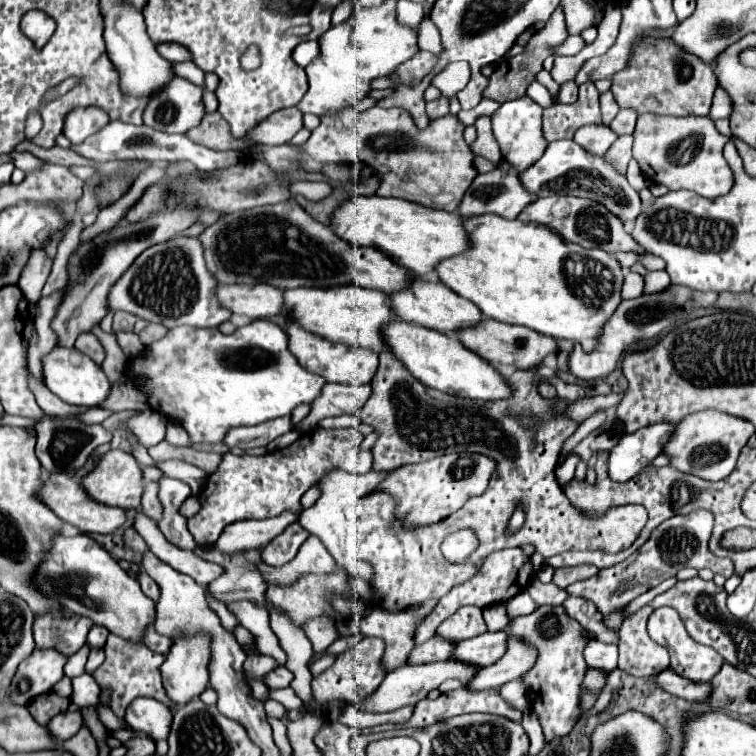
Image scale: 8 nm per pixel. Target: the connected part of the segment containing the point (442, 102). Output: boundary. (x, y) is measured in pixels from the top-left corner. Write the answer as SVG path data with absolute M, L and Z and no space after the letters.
M440 97L440 99L432 101L432 103L426 103L426 113L428 113L430 121L448 115L448 99L446 97Z

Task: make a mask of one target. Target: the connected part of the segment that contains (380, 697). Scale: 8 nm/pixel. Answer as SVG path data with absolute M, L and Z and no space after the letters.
M440 661L440 663L426 663L426 665L406 665L406 667L400 667L392 673L388 673L382 681L382 685L372 691L366 699L362 699L356 707L360 711L366 711L366 713L386 713L386 711L396 711L400 707L406 707L406 705L414 705L418 703L420 699L426 697L428 691L436 689L442 681L450 679L450 677L456 677L462 681L462 685L466 685L472 675L476 673L474 667L470 665L464 665L460 661Z

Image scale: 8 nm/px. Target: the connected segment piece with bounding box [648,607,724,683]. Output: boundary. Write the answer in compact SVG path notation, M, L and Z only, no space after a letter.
M658 607L658 609L650 615L650 619L648 619L648 633L650 633L650 637L652 637L654 641L662 643L662 645L668 649L668 653L670 653L670 667L672 667L678 675L682 675L682 677L686 677L686 679L690 679L690 681L708 683L708 681L722 669L724 659L718 655L718 651L714 651L714 649L706 647L706 645L696 643L696 641L686 633L680 615L678 615L672 607Z

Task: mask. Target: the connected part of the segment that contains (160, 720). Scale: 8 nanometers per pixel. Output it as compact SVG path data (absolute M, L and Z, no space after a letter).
M138 697L130 707L126 709L126 723L148 737L154 737L154 741L166 739L172 725L172 711L158 703L156 699Z

